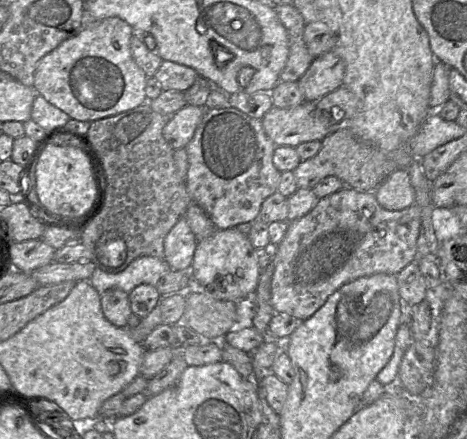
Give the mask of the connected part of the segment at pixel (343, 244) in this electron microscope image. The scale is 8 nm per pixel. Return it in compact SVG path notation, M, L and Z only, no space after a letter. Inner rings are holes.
M344 187L340 191L328 195L318 200L315 207L306 215L298 218L294 221L288 222L287 231L283 239L272 249L272 263L274 264L274 272L271 280L271 305L274 313L285 313L293 316L301 321L307 320L318 309L320 309L327 299L343 285L359 279L361 277L368 277L375 274L392 274L396 275L404 267L417 259L417 240L419 237L421 228L421 208L417 204L413 204L410 207L399 210L390 211L384 209L377 202L374 192L361 192L350 187Z

